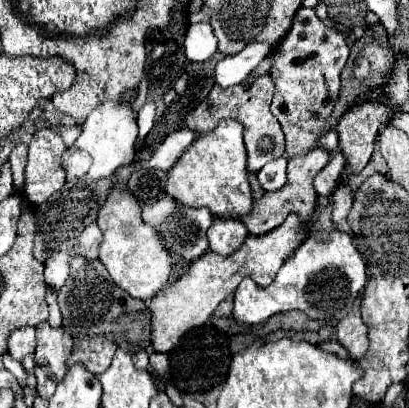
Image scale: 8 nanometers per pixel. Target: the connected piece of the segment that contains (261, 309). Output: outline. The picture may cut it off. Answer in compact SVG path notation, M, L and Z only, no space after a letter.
M333 230L327 240L309 236L301 246L297 246L267 288L259 288L251 278L243 278L235 290L233 316L245 324L259 324L279 312L303 310L313 320L333 320L333 324L337 324L353 310L365 284L365 262L353 246L351 236Z

